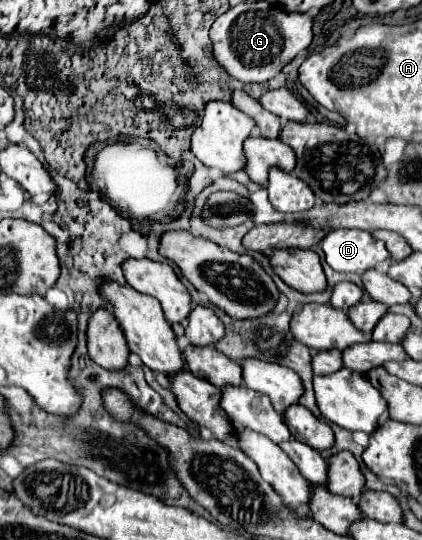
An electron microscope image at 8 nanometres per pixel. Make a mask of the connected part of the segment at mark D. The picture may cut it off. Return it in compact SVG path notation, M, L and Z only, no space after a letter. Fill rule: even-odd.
M334 229L326 233L322 249L326 263L340 273L362 273L390 257L382 241L374 239L370 231L360 229Z

